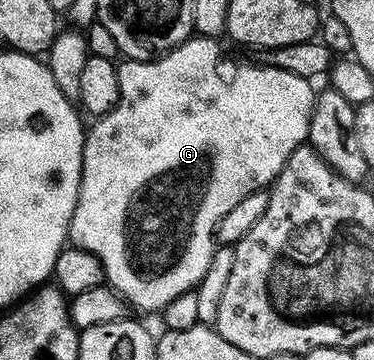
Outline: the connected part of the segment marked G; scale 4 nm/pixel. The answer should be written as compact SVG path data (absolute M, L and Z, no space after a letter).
M188 38L184 44L164 52L154 60L128 60L124 59L118 65L117 82L121 86L119 101L113 106L111 112L106 112L94 121L95 124L86 129L83 142L83 173L79 183L79 197L77 206L73 210L69 240L72 245L99 260L103 268L106 283L115 290L133 309L140 308L143 312L158 313L173 298L181 294L198 289L203 275L211 268L211 259L215 256L217 243L215 230L225 214L233 206L241 202L251 192L266 189L278 176L285 166L289 154L297 150L307 140L311 111L315 105L317 95L312 81L304 76L289 74L289 70L268 68L266 63L242 64L239 60L223 60L223 48L220 41L215 38Z

